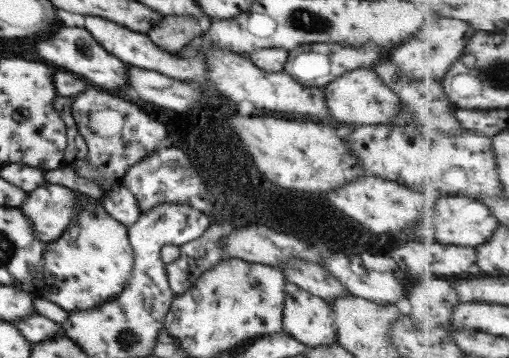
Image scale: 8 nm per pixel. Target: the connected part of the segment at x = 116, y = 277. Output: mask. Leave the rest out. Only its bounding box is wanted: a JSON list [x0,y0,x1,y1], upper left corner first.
[37,203,133,312]

